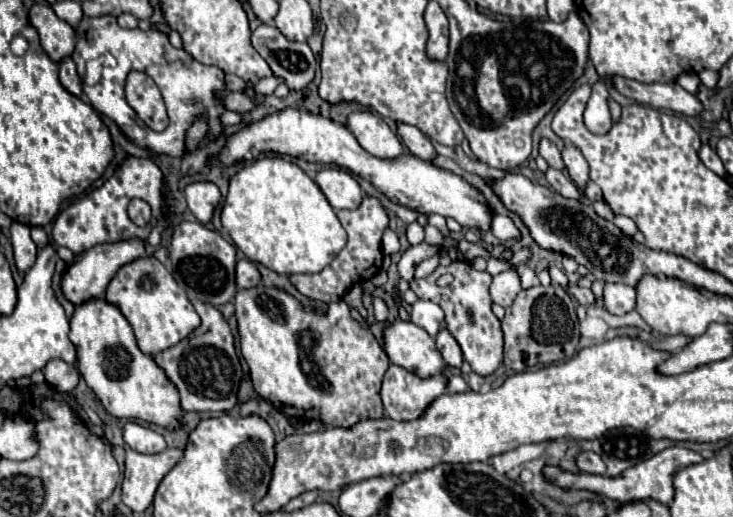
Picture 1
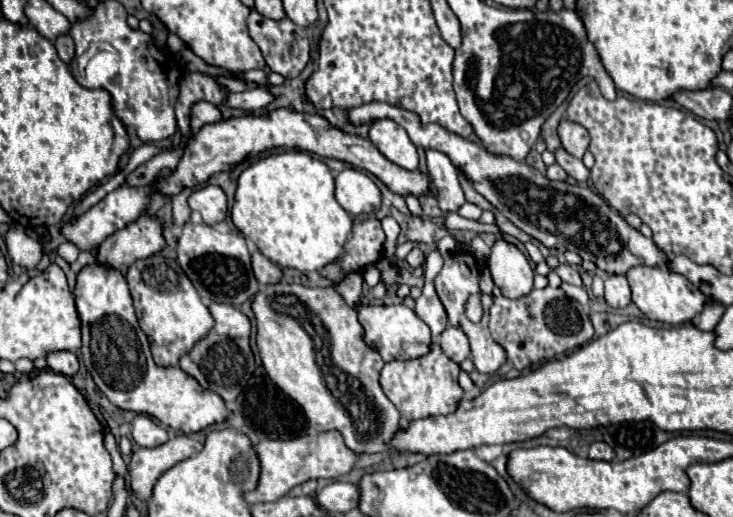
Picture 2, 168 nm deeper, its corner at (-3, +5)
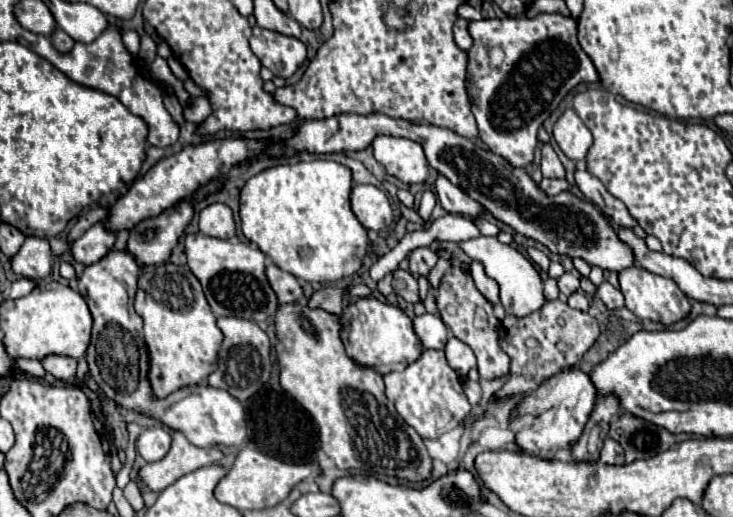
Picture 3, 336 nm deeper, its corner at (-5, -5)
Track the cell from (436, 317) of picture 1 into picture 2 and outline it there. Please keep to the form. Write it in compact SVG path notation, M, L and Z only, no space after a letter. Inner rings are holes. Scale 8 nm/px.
M428 272L424 274L424 288L422 288L422 296L415 300L414 312L418 314L418 318L422 322L428 324L432 338L438 338L446 326L448 326L448 318L446 318L446 310L434 290L434 276L428 276Z

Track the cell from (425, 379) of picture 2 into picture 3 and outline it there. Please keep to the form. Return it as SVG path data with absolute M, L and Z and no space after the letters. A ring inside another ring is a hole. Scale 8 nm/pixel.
M424 350L422 356L402 372L384 376L386 396L396 406L396 412L422 438L440 438L456 428L470 412L470 402L462 390L460 376L446 362L444 350Z

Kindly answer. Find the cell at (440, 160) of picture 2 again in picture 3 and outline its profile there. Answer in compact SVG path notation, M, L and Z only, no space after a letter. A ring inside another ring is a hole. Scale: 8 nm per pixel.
M438 176L438 180L434 182L436 186L436 194L438 194L438 202L442 204L442 208L450 214L462 214L468 217L481 217L484 208L474 202L464 190L460 190L458 186L454 186L448 178Z

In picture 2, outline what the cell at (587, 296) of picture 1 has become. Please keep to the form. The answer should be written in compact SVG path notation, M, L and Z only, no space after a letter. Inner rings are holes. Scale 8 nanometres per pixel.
M560 264L558 268L554 268L554 272L562 278L562 282L568 282L568 284L574 284L574 286L582 286L578 270L572 268L570 264Z

